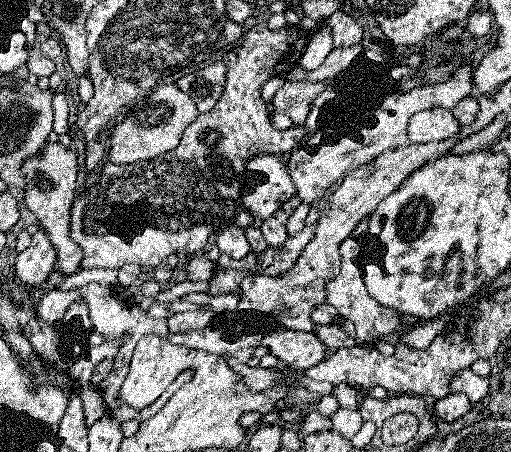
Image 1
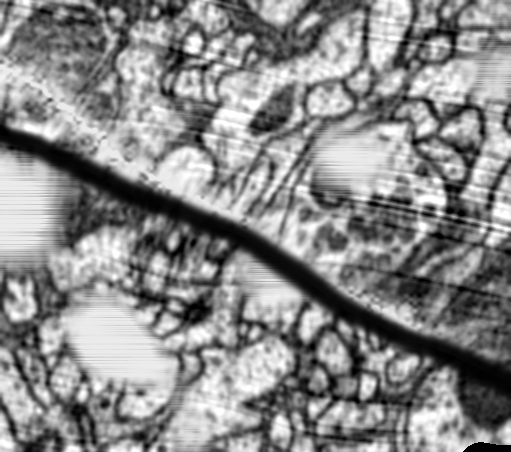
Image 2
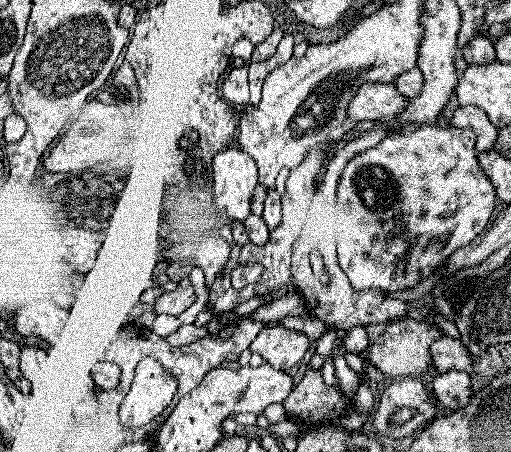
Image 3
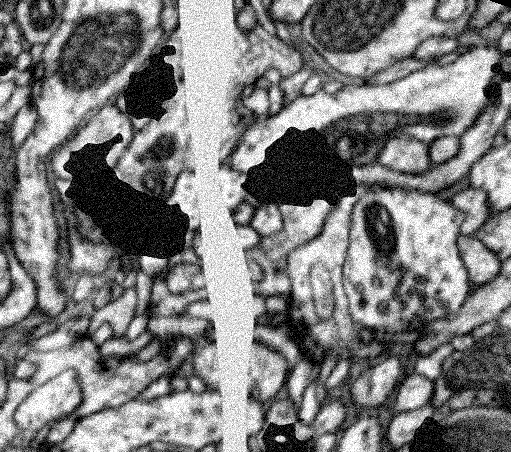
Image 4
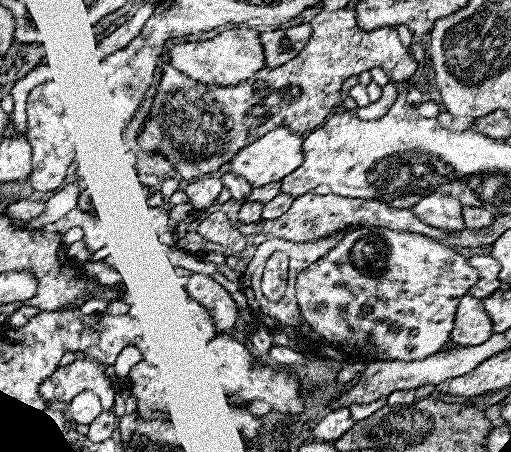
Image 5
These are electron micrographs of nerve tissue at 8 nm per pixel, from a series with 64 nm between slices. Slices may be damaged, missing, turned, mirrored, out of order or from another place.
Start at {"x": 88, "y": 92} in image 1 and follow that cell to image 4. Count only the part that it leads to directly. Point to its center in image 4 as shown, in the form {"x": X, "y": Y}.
{"x": 26, "y": 119}

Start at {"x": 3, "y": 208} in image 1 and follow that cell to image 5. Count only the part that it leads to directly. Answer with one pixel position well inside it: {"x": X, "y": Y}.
{"x": 0, "y": 25}

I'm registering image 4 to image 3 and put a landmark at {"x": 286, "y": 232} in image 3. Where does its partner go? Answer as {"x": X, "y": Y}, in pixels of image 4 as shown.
{"x": 285, "y": 239}

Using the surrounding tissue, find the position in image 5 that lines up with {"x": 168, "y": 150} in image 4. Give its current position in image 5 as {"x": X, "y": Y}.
{"x": 287, "y": 97}

